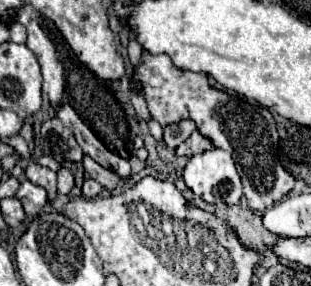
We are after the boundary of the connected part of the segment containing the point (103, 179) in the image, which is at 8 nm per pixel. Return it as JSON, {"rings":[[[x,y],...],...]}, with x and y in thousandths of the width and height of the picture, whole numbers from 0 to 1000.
{"rings":[[[273,545],[267,552],[267,573],[273,573],[273,594],[286,601],[286,615],[293,622],[305,622],[331,657],[344,657],[344,664],[363,664],[363,657],[376,657],[389,636],[395,636],[395,622],[383,622],[363,594],[344,594],[344,587],[331,587],[331,580],[318,580],[305,559],[293,559],[286,545]]]}

